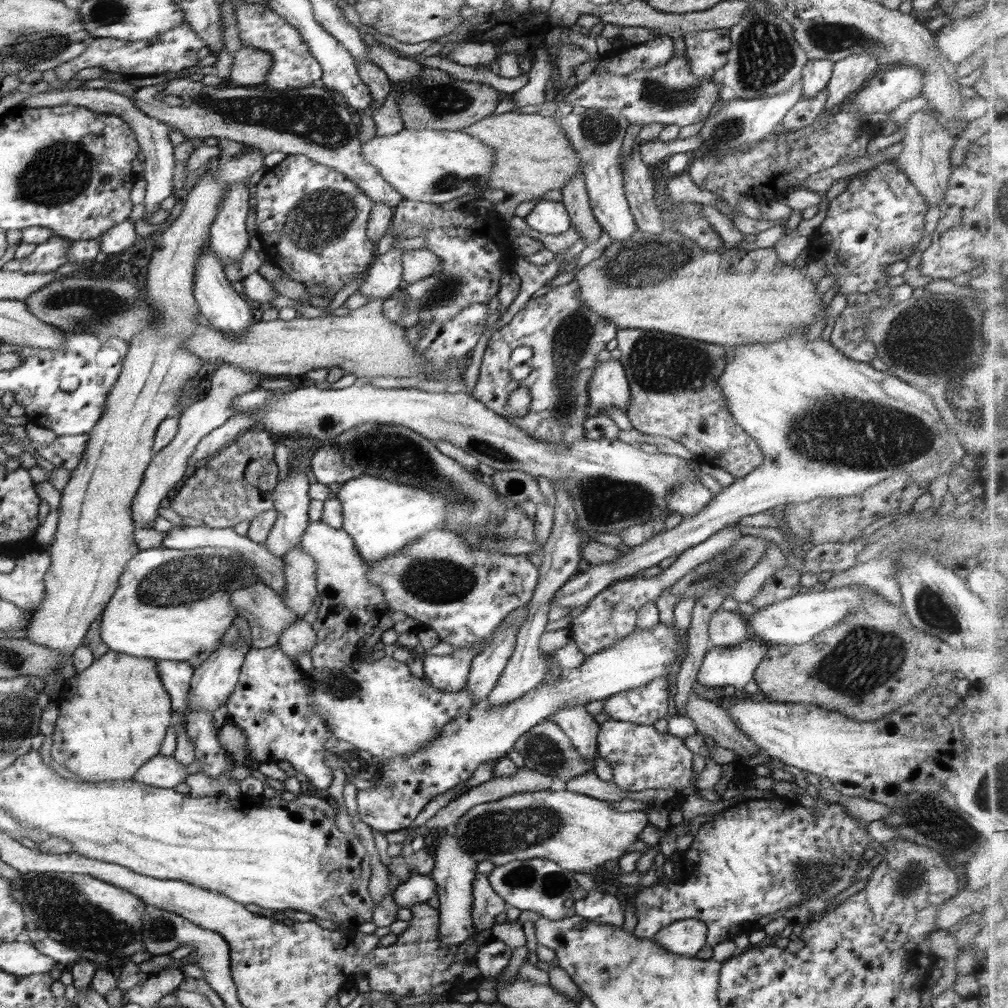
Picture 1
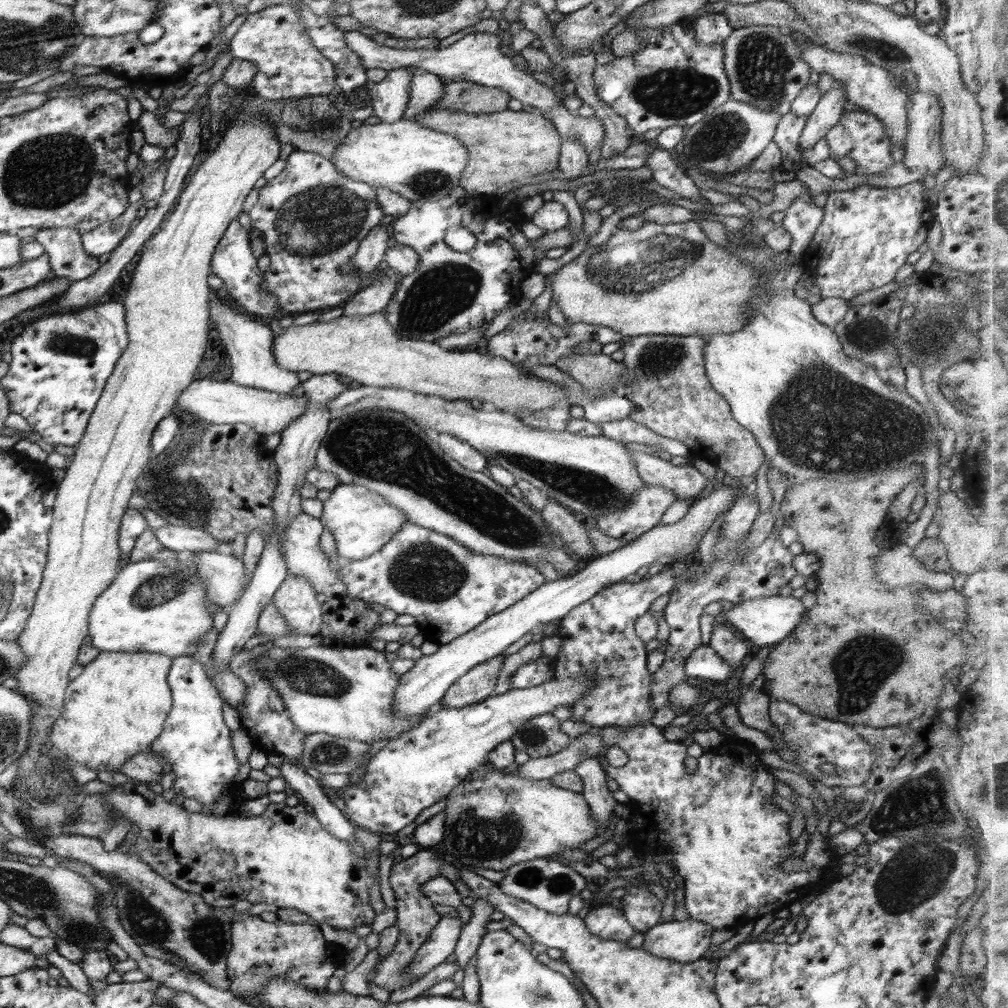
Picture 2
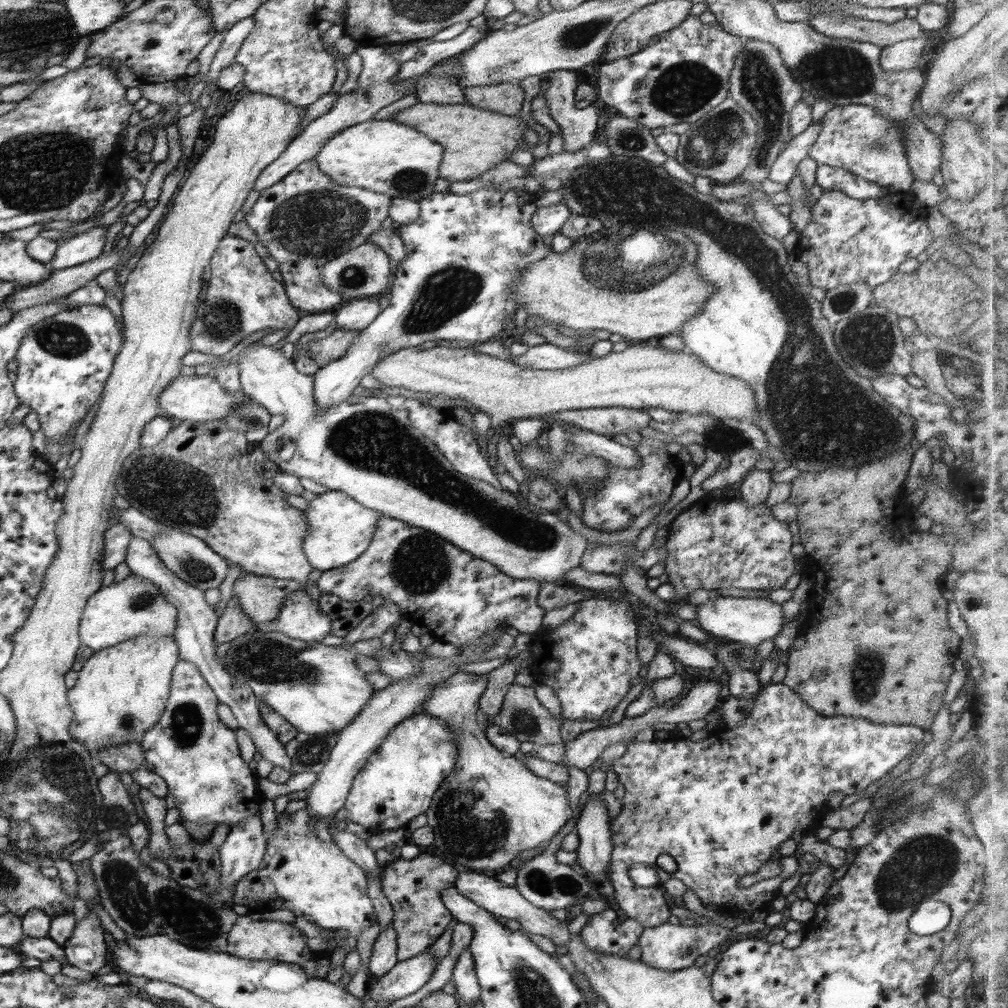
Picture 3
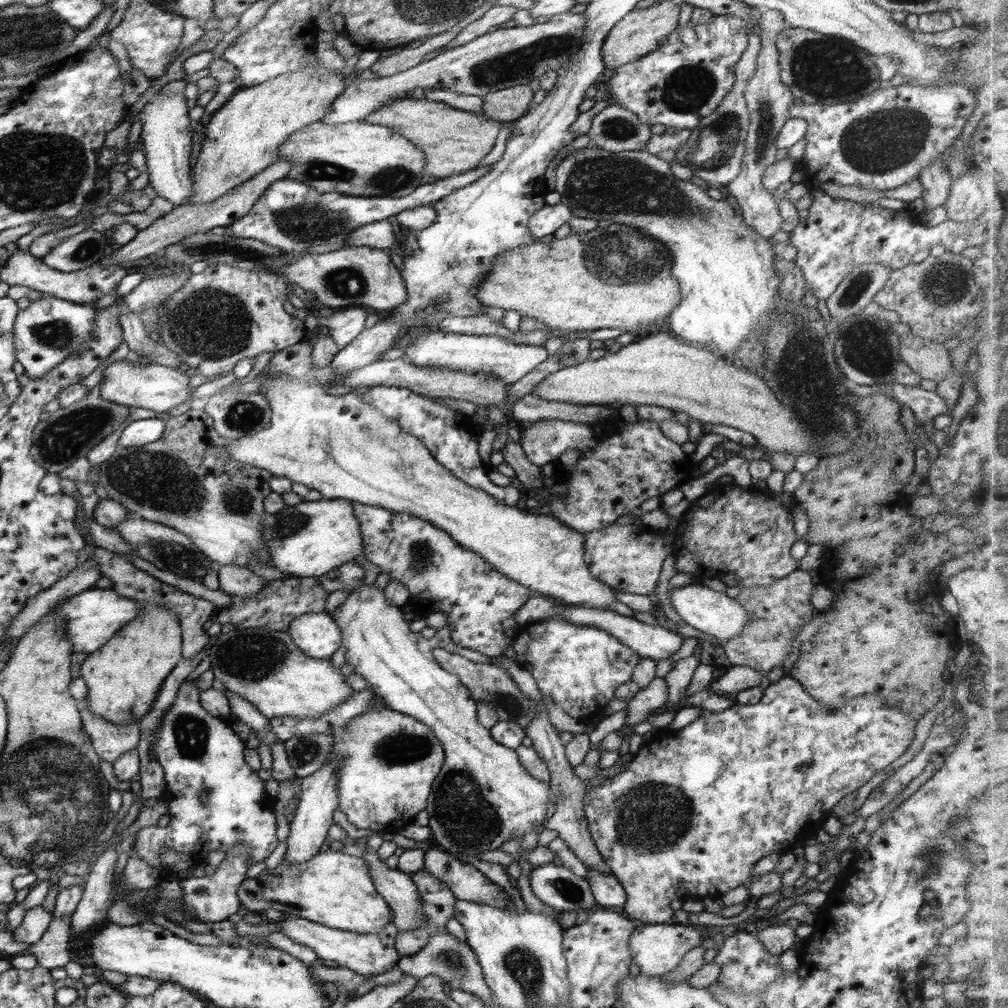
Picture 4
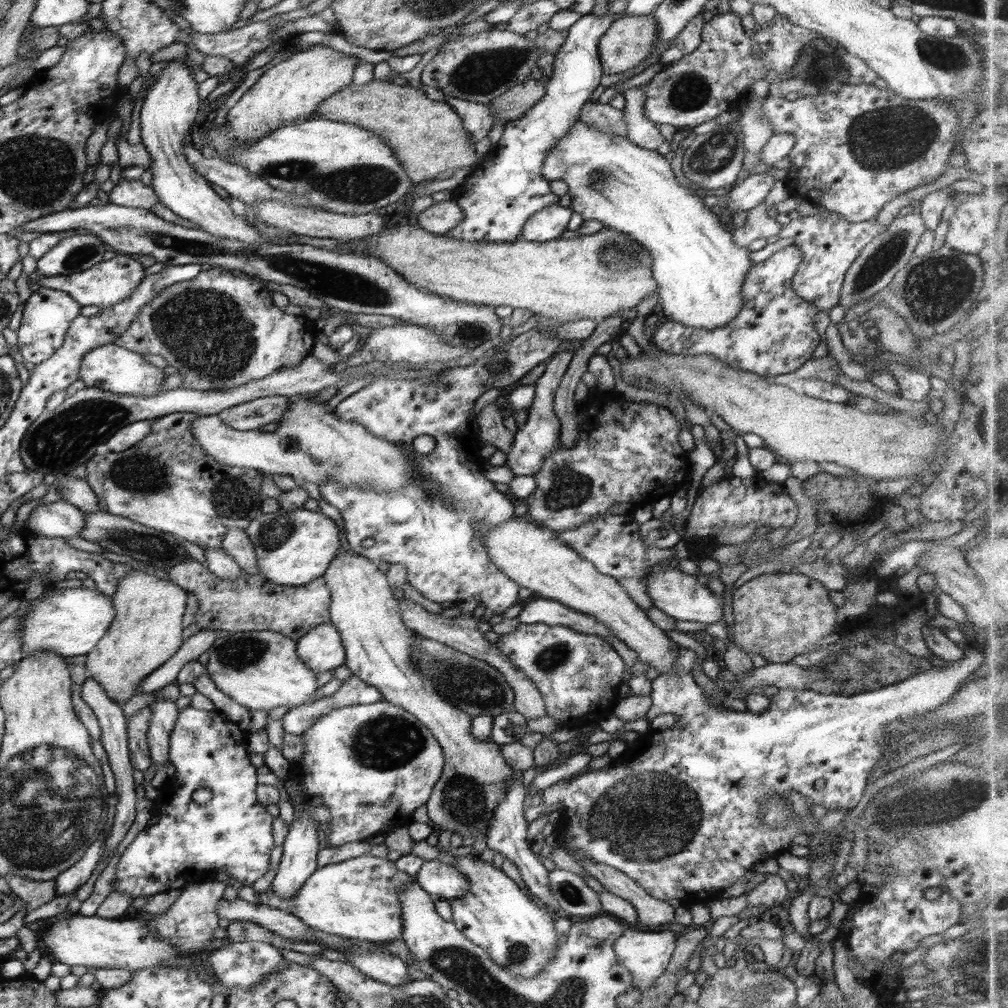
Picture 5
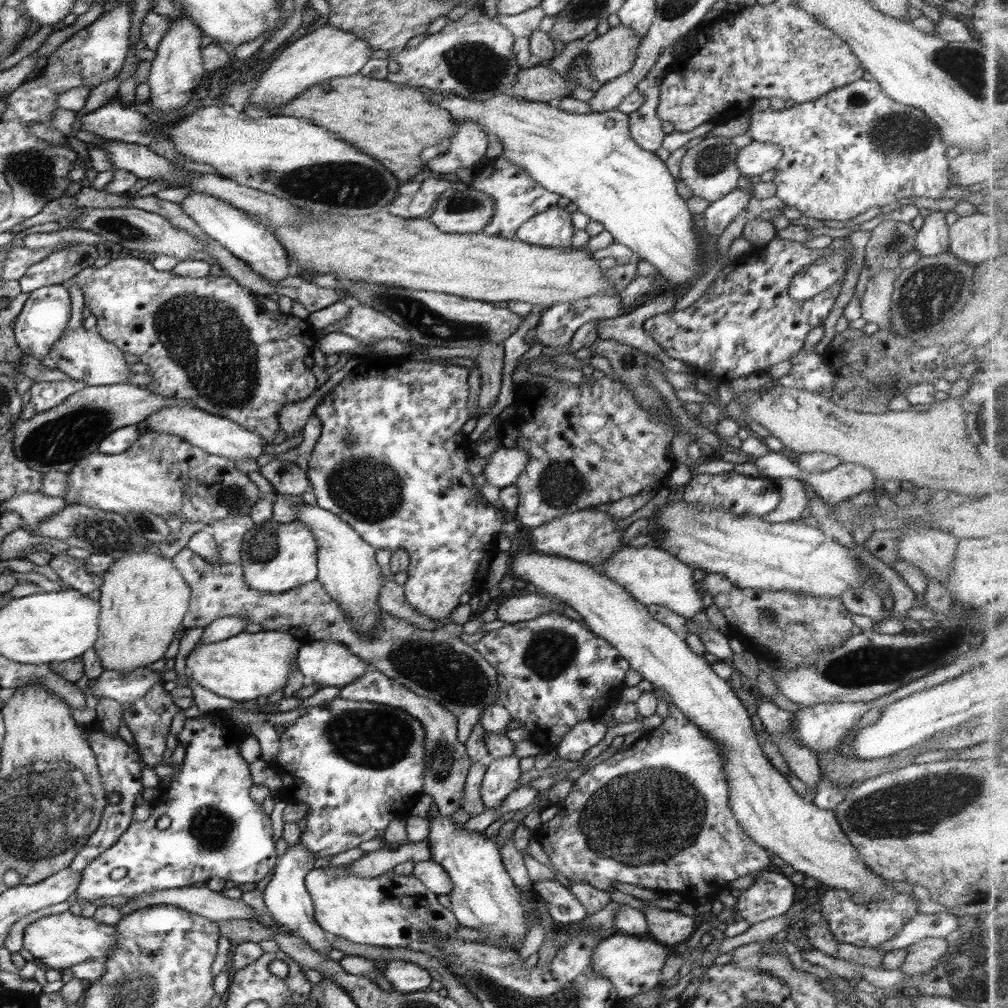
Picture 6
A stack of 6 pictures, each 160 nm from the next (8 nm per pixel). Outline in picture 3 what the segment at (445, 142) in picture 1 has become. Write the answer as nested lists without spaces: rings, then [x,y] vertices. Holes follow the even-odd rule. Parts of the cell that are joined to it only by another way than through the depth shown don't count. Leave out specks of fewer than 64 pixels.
[[[372,119],[340,131],[328,139],[322,150],[315,156],[319,169],[326,173],[336,185],[358,186],[391,198],[407,198],[415,201],[426,198],[434,192],[434,182],[440,178],[440,163],[444,154],[443,146],[434,142],[419,130],[392,119]]]

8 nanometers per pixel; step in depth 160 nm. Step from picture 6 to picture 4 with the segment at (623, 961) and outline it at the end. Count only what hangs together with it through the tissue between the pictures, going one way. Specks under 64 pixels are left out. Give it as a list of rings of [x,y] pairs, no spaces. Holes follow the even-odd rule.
[[[680,923],[642,924],[641,927],[632,931],[628,939],[628,950],[642,974],[660,977],[667,972],[672,972],[682,962],[684,955],[692,951],[694,947],[702,945],[702,937],[708,938],[699,927],[695,926],[684,926]]]

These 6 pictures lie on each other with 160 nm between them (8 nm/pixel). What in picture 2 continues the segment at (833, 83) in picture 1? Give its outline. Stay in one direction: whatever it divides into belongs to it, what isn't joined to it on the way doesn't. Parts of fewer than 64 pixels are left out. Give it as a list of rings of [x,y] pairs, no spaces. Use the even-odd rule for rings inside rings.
[[[834,82],[820,97],[816,108],[807,116],[807,123],[799,138],[800,151],[812,148],[816,142],[841,119],[847,102],[845,86]]]

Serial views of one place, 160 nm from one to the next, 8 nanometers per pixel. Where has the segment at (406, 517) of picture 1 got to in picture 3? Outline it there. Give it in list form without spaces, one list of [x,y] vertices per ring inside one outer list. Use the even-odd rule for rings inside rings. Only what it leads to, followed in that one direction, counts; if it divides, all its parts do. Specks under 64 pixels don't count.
[[[328,491],[318,495],[309,501],[309,507],[304,511],[306,518],[306,539],[304,539],[303,551],[316,570],[332,570],[338,567],[345,567],[348,563],[354,562],[368,547],[372,537],[374,537],[378,519],[383,516],[377,510],[366,508],[354,498],[349,497],[342,491]]]

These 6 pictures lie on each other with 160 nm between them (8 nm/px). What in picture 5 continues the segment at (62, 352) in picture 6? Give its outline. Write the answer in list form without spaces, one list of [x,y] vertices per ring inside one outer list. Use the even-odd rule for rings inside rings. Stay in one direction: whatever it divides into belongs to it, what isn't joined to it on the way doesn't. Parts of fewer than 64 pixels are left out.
[[[116,343],[105,344],[86,353],[82,364],[82,377],[87,388],[100,388],[114,394],[150,397],[162,392],[162,382],[166,378],[164,370],[146,361],[143,355]]]

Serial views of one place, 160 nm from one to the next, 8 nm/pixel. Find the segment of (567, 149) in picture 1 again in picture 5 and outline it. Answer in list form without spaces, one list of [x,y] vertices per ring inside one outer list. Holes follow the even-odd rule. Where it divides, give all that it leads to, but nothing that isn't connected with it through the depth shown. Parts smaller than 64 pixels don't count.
[[[372,79],[363,85],[356,85],[352,82],[340,92],[334,92],[330,98],[325,98],[315,109],[314,117],[332,119],[334,122],[350,123],[361,126],[375,135],[380,135],[381,139],[391,146],[414,185],[430,182],[440,172],[446,172],[446,170],[452,170],[452,168],[478,166],[469,132],[464,128],[460,115],[452,106],[444,101],[432,100],[421,89],[415,89],[401,81]]]

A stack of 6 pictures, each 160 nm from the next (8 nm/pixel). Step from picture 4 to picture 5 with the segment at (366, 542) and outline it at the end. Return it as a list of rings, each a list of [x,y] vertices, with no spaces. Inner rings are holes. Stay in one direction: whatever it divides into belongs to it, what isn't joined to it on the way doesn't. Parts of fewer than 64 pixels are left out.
[[[541,318],[543,324],[541,330],[530,329],[518,335],[505,345],[505,360],[507,363],[502,370],[495,373],[489,369],[485,362],[489,360],[489,354],[495,350],[490,345],[477,355],[476,361],[464,367],[447,368],[441,371],[438,381],[424,383],[424,381],[408,381],[408,379],[384,379],[376,378],[368,386],[364,386],[359,392],[344,398],[334,408],[336,418],[344,422],[358,422],[364,426],[370,434],[394,442],[404,450],[408,460],[412,462],[412,472],[415,476],[411,482],[398,490],[378,494],[375,489],[361,488],[360,486],[349,486],[344,488],[333,478],[321,482],[319,491],[322,498],[331,506],[338,508],[340,516],[344,521],[344,531],[350,549],[366,558],[379,562],[384,560],[388,564],[401,564],[407,568],[407,582],[412,584],[424,598],[432,602],[454,602],[460,603],[468,598],[477,596],[479,605],[484,606],[484,614],[477,624],[478,630],[484,634],[492,630],[488,619],[494,615],[502,615],[514,604],[523,601],[525,593],[512,579],[508,578],[489,558],[486,547],[483,545],[482,530],[496,528],[514,517],[514,502],[506,496],[506,493],[498,491],[495,484],[484,476],[488,462],[480,455],[482,446],[477,436],[474,422],[468,418],[470,410],[475,406],[475,401],[485,392],[494,388],[502,387],[509,389],[512,384],[517,383],[530,370],[538,364],[552,358],[560,348],[566,345],[564,340],[555,336],[555,328],[563,325],[563,320],[557,318]],[[429,435],[434,438],[436,448],[430,454],[417,453],[412,444],[414,438]],[[430,479],[438,483],[441,488],[433,492],[425,492],[421,488],[421,482]],[[372,538],[374,545],[366,548],[362,546],[362,540]]]

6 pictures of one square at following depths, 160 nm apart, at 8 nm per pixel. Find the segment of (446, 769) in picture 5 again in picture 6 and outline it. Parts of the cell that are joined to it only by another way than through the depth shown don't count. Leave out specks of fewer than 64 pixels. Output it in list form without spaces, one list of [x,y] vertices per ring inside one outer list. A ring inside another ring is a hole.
[[[302,495],[301,506],[296,510],[296,522],[304,524],[317,540],[317,580],[324,590],[339,603],[351,618],[351,623],[359,634],[367,634],[381,618],[379,594],[383,588],[384,576],[376,562],[376,548],[370,546],[343,519],[318,505],[307,505]]]

